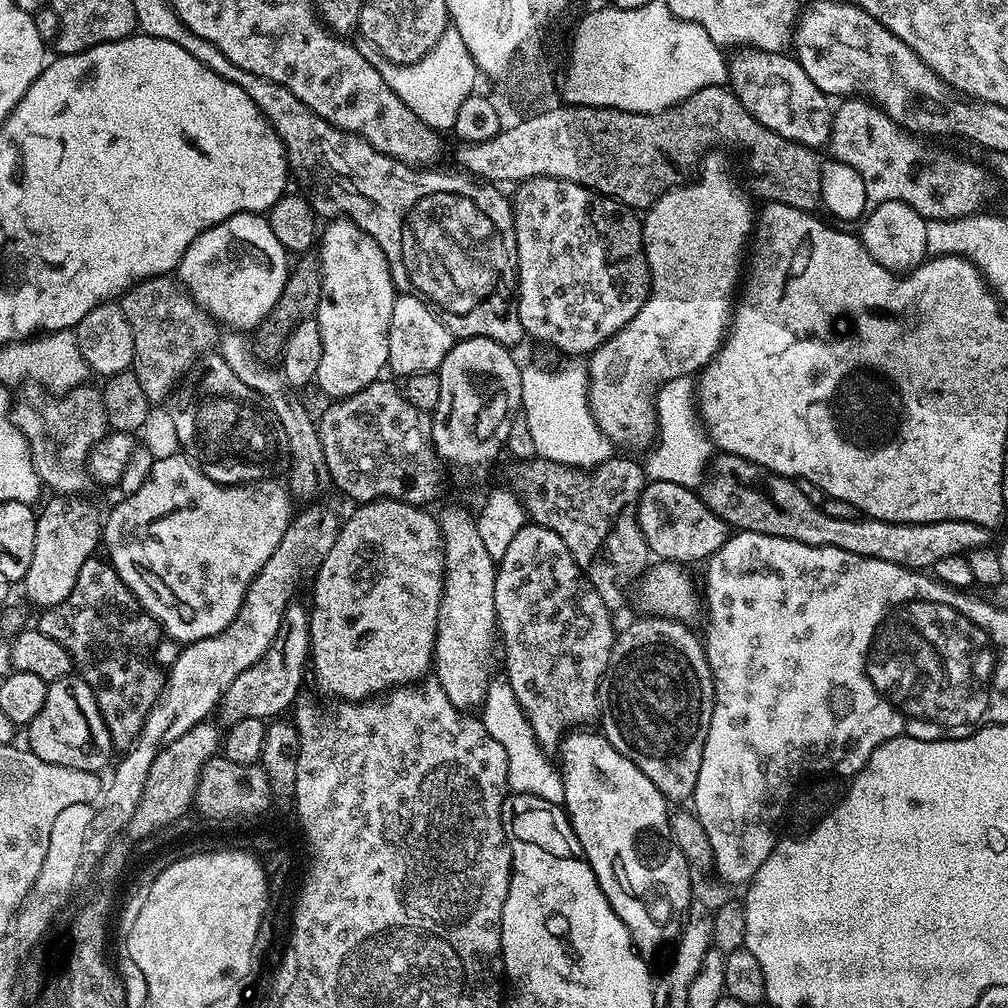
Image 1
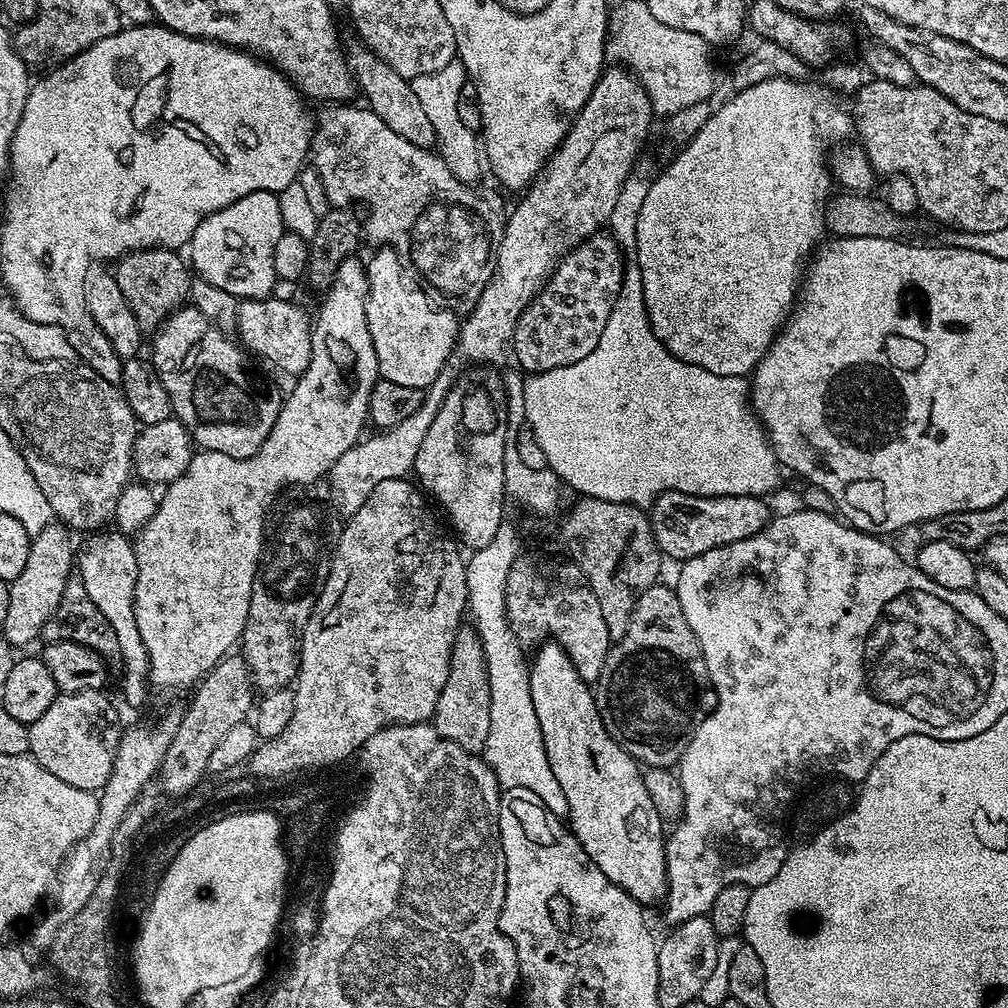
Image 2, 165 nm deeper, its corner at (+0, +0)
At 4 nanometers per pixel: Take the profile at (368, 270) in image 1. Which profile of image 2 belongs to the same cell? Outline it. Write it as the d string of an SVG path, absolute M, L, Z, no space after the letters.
M349 258L342 262L326 291L320 313L314 316L310 364L304 373L295 377L292 393L283 397L280 413L263 446L245 460L217 452L193 451L186 474L163 489L164 496L162 492L154 518L135 533L138 570L133 610L138 631L149 652L148 679L153 689L161 688L164 692L191 689L235 649L232 648L235 644L237 647L250 614L250 594L260 568L260 557L264 555L268 511L276 495L291 484L323 481L332 471L334 462L358 443L362 436L360 431L369 423L370 390L374 390L381 374L366 322L368 269L365 261Z

